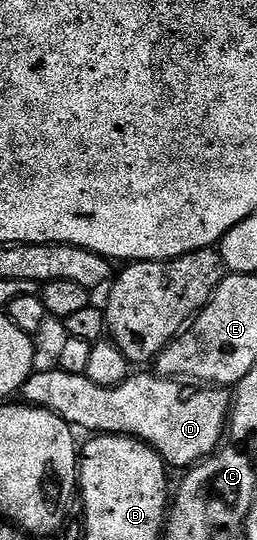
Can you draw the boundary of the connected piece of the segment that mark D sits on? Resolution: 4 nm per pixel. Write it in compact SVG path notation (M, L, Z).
M38 369L30 376L29 381L22 386L20 399L21 402L29 406L55 411L71 427L75 429L83 427L84 430L90 431L86 433L128 435L132 439L141 439L171 468L189 469L218 450L226 434L232 395L229 390L219 389L214 385L206 385L198 389L202 391L198 391L186 399L186 391L182 387L185 386L180 385L179 380L167 379L165 375L157 373L151 373L151 375L131 373L117 387L105 387L104 385L96 385L87 375L64 373L57 369L51 369L51 371Z

